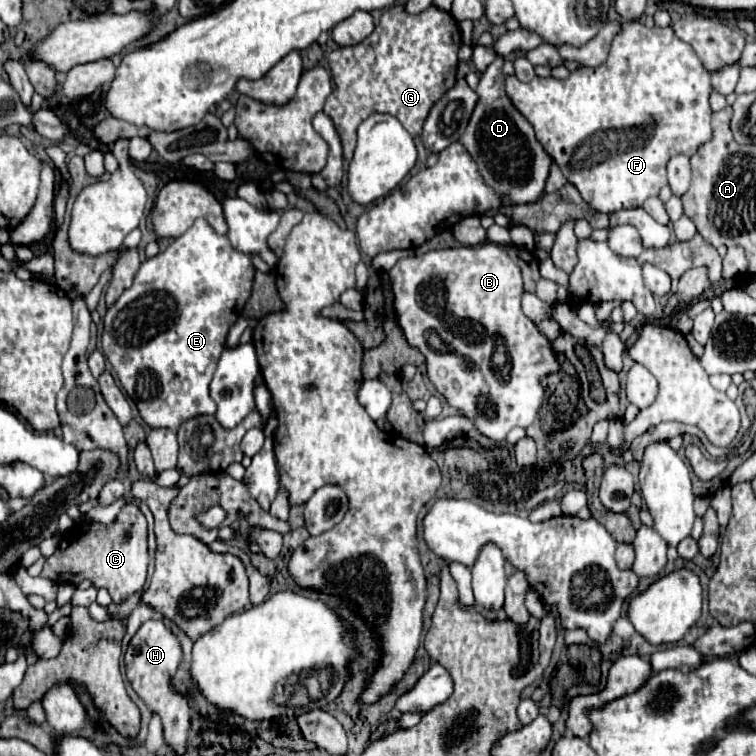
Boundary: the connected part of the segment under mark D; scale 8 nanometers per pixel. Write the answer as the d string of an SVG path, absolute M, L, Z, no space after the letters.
M497 57L481 75L479 85L475 89L479 101L473 109L471 121L461 137L461 143L477 163L483 181L497 195L503 197L503 205L513 207L513 205L535 203L545 195L545 181L553 157L537 141L531 123L513 107L513 103L505 95L505 75L501 67L503 57Z

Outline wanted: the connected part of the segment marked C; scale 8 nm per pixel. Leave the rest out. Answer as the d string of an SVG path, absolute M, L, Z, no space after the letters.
M123 505L115 521L109 525L101 523L77 523L69 533L63 535L55 553L45 561L41 577L55 583L77 585L83 579L95 583L95 587L105 587L111 593L115 605L121 605L131 595L139 593L147 579L147 523L139 507Z

